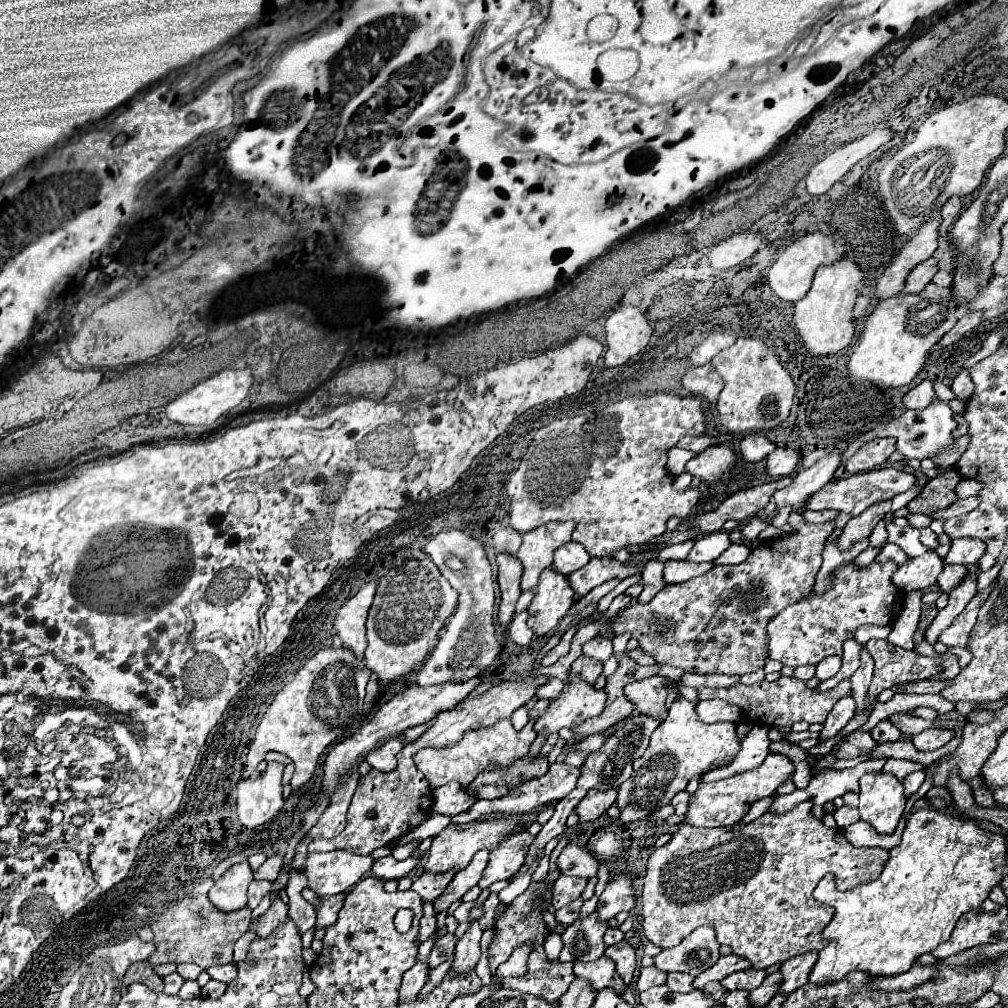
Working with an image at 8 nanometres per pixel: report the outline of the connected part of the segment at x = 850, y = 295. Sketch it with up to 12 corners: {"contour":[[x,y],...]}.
{"contour":[[822,266],[794,304],[794,326],[812,356],[844,350],[862,270]]}

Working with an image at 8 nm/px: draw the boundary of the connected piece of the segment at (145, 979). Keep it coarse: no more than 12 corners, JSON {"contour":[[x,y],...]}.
{"contour":[[148,962],[132,964],[124,976],[124,988],[142,982],[154,992],[164,984]]}

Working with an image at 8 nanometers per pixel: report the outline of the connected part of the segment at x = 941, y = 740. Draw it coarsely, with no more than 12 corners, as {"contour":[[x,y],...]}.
{"contour":[[928,728],[912,742],[918,750],[936,750],[954,738],[954,730]]}

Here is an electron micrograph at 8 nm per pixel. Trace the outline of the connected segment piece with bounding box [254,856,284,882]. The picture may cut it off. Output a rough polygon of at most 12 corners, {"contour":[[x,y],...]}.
{"contour":[[272,856],[254,878],[274,882],[280,874],[282,856]]}

